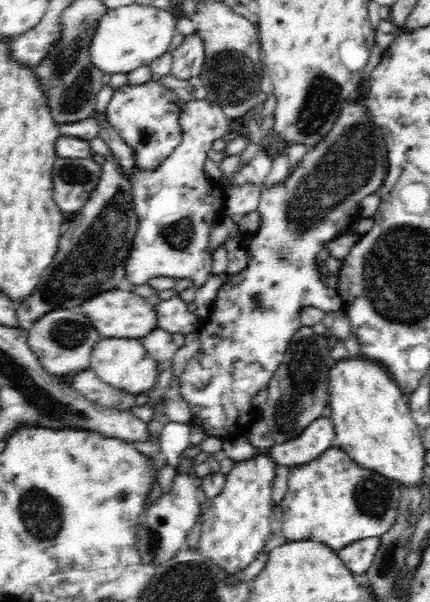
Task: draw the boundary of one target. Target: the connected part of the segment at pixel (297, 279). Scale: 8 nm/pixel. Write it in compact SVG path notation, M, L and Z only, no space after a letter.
M349 102L349 104L342 107L333 128L325 135L325 138L318 145L307 150L306 155L296 164L296 167L287 178L262 190L257 210L262 218L260 227L256 230L255 234L243 237L241 242L243 246L242 250L246 252L248 258L248 265L241 272L230 274L230 279L225 280L225 284L219 288L214 305L212 306L212 312L201 324L199 329L200 347L198 348L198 352L195 358L187 361L186 367L179 377L181 397L186 401L192 411L193 419L190 425L202 429L205 438L222 438L225 435L245 435L247 430L249 430L249 426L260 418L261 407L253 405L253 398L257 398L257 394L261 394L261 390L268 389L269 382L271 382L277 367L284 361L285 353L287 352L289 343L292 341L293 335L302 328L300 315L303 308L306 306L314 306L315 308L320 308L326 314L343 309L343 301L341 301L338 291L336 289L331 290L326 288L323 265L318 265L316 259L319 252L324 250L325 242L329 242L331 238L339 237L344 232L350 230L348 225L351 218L360 215L361 200L381 188L387 174L388 164L386 144L382 133L383 130L371 120L365 105L361 106L357 102Z

